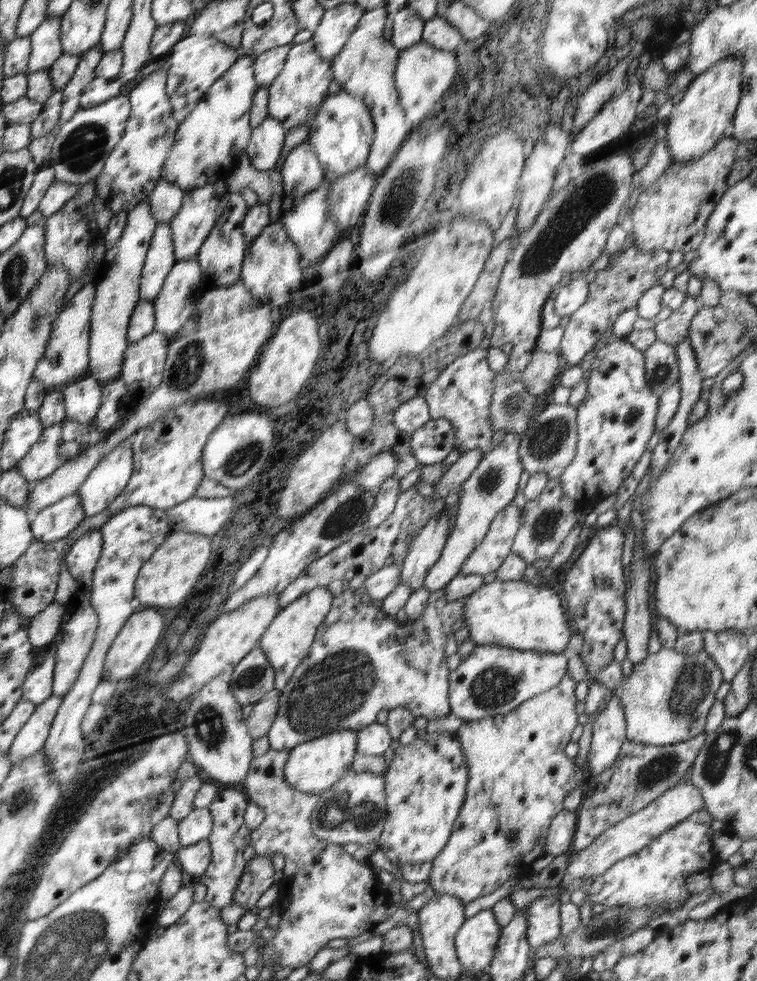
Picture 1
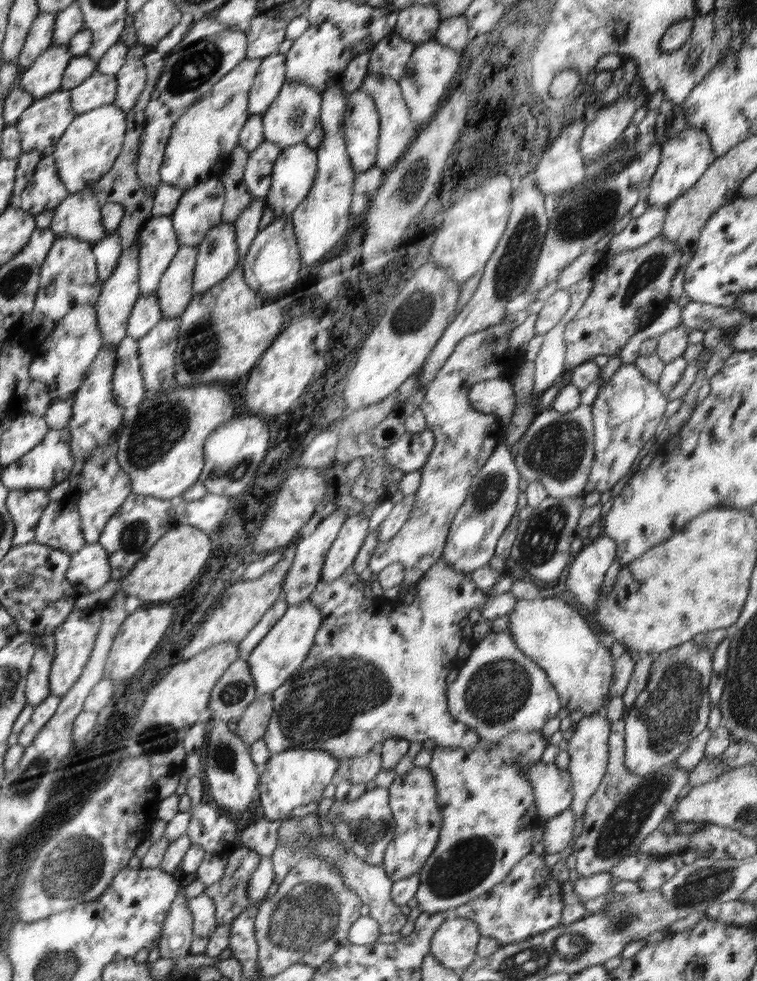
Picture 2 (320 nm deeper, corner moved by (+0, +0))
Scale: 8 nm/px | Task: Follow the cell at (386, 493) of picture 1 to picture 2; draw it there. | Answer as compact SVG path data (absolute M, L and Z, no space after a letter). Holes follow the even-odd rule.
M362 515L348 517L328 549L321 572L322 582L340 578L351 565L363 545L370 519Z

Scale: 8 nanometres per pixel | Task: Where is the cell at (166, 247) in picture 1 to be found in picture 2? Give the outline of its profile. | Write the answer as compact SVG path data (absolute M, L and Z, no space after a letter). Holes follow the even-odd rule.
M171 215L151 217L139 232L139 289L142 295L155 294L178 250Z

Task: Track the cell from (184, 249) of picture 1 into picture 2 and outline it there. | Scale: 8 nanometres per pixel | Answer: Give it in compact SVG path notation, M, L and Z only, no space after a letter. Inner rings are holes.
M219 175L183 191L183 198L172 215L180 244L194 246L203 242L211 228L223 222L226 186Z

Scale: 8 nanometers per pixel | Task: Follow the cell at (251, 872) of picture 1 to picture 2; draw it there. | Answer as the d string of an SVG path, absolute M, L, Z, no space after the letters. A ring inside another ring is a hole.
M240 847L236 852L232 852L223 878L205 888L204 894L214 901L218 926L230 925L238 914L255 905L246 898L246 894L248 880L260 862L260 855Z

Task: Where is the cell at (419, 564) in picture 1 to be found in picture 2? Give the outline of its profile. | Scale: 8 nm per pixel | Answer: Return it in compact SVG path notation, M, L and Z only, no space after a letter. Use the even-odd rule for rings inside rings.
M500 321L478 333L466 335L430 382L419 410L424 413L427 430L433 433L435 446L421 468L421 483L415 492L414 510L408 522L390 540L378 542L369 567L379 573L388 565L403 564L405 577L400 586L413 584L443 556L449 528L468 495L473 476L487 463L503 435L495 414L486 414L470 405L470 390L479 383L500 379L519 371L524 352L508 345L513 323Z

